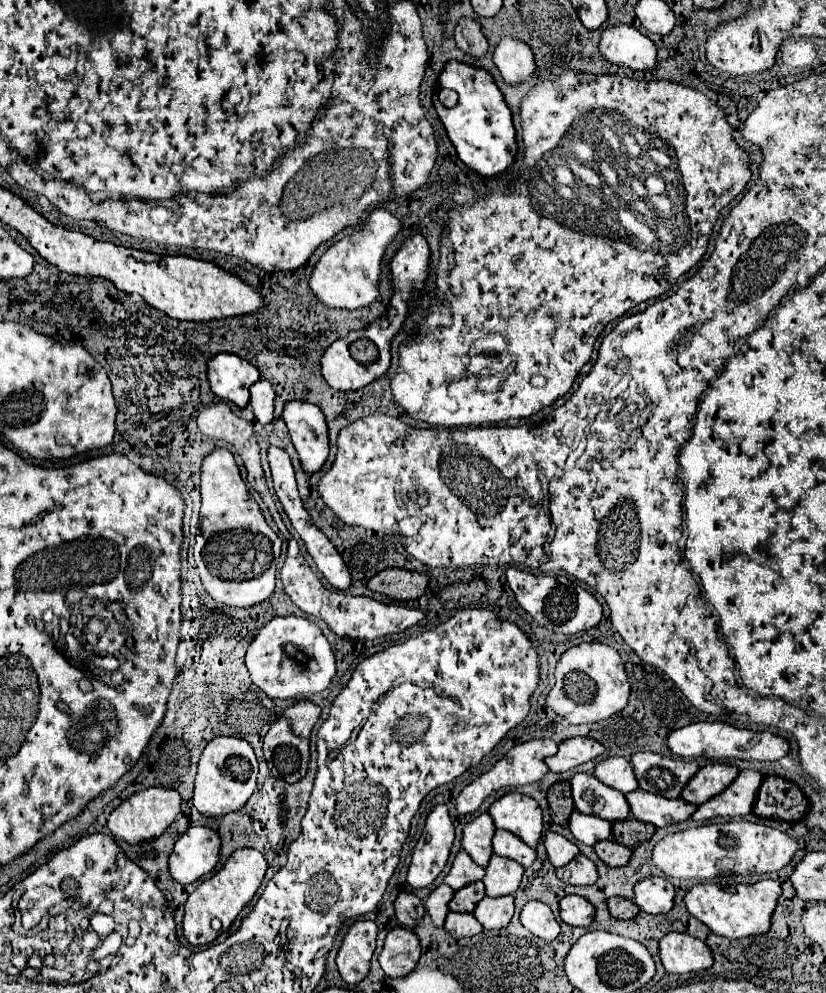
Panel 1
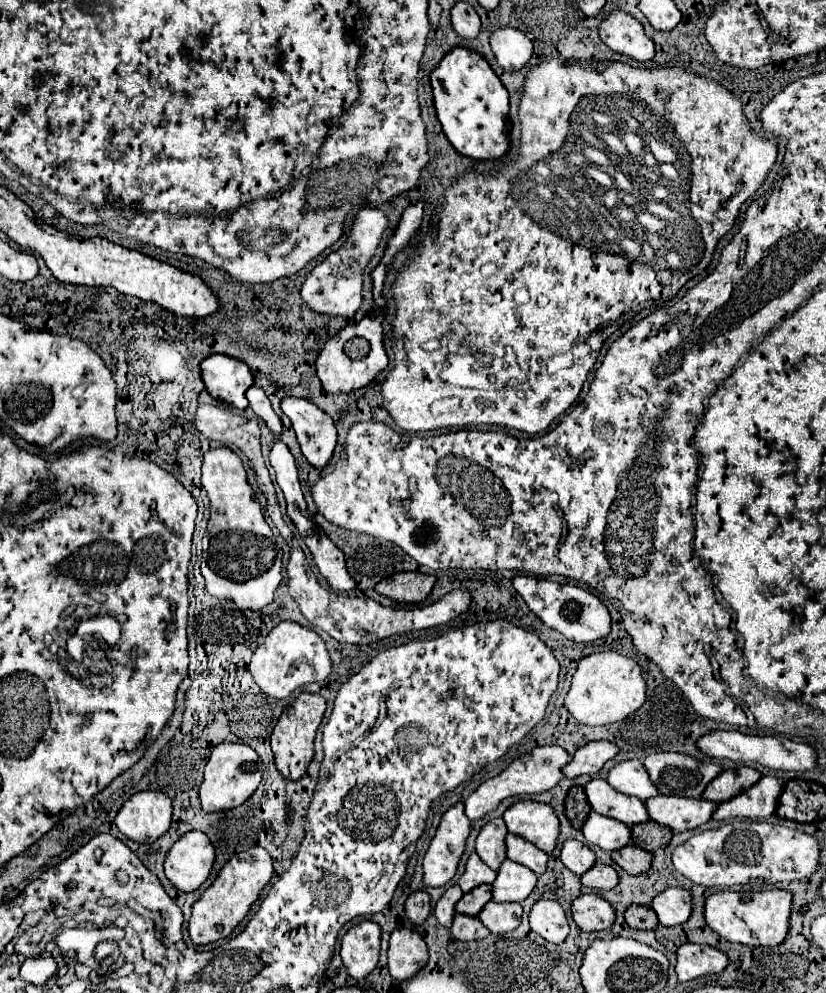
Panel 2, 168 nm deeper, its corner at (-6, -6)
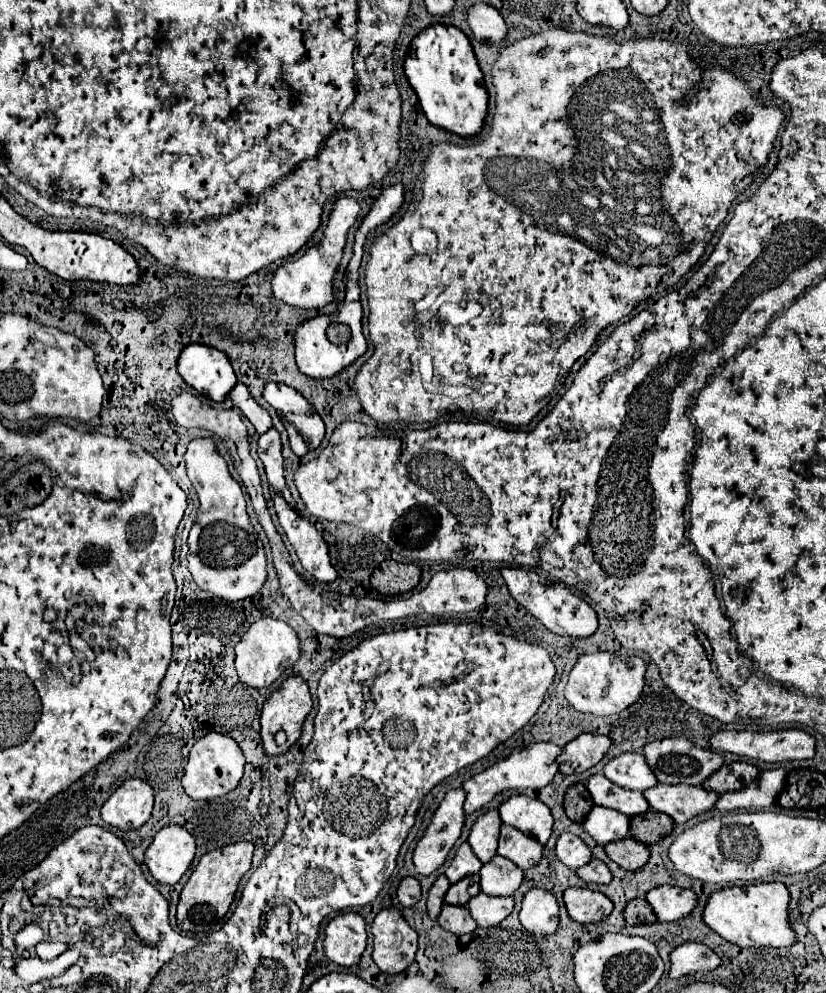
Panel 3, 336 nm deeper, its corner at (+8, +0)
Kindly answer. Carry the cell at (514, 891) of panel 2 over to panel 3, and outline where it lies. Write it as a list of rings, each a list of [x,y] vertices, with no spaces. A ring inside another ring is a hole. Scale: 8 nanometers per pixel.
[[[494,856],[480,870],[480,890],[490,896],[510,896],[522,884],[524,872],[508,858]]]

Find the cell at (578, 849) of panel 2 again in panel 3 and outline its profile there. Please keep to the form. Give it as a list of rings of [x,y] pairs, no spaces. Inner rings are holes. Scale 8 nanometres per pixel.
[[[570,832],[560,834],[560,838],[556,842],[556,856],[562,864],[566,864],[572,870],[578,870],[580,866],[584,866],[592,860],[592,852],[588,850],[588,846]]]

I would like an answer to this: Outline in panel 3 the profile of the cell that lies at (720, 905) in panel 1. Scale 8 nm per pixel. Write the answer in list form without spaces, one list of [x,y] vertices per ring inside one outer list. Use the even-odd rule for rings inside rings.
[[[764,882],[752,886],[732,886],[716,890],[708,896],[704,906],[704,924],[720,934],[724,940],[742,948],[762,948],[762,946],[790,946],[796,936],[788,924],[788,888],[782,882]]]

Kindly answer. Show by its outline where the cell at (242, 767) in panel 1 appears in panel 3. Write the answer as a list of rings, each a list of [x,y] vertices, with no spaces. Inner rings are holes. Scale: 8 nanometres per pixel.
[[[208,732],[190,750],[190,758],[182,778],[184,790],[192,800],[214,800],[218,796],[224,796],[230,790],[234,790],[242,780],[244,764],[246,764],[244,752],[240,750],[236,740],[218,732]]]

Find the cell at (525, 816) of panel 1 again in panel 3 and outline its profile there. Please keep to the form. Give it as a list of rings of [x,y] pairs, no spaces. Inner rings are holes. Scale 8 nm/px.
[[[518,794],[502,802],[498,812],[504,824],[514,826],[520,832],[536,838],[540,844],[546,844],[546,840],[550,838],[554,818],[544,802]]]

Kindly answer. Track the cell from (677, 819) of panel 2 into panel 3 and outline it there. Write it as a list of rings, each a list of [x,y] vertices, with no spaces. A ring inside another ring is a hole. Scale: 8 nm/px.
[[[658,784],[654,788],[644,790],[644,798],[652,810],[668,814],[676,824],[684,824],[696,814],[710,810],[716,804],[718,794],[708,792],[700,786],[686,786],[686,784],[662,786]]]

